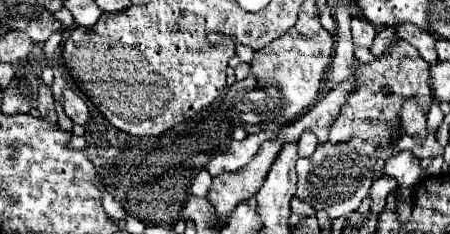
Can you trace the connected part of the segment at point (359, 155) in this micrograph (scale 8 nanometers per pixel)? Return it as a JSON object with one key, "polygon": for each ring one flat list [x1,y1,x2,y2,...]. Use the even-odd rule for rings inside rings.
{"polygon":[[350,140,346,144,318,146,310,158,296,162,298,190,296,196,316,210,326,210,328,218,340,218,354,212,370,190,374,174,370,170,370,158,374,156,374,144,366,140]]}

